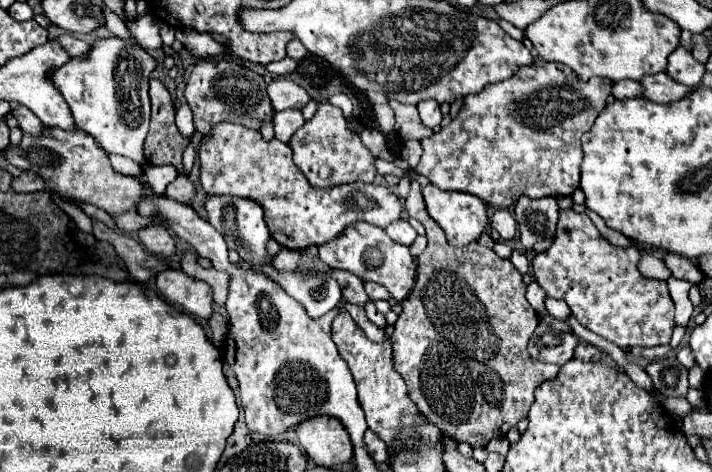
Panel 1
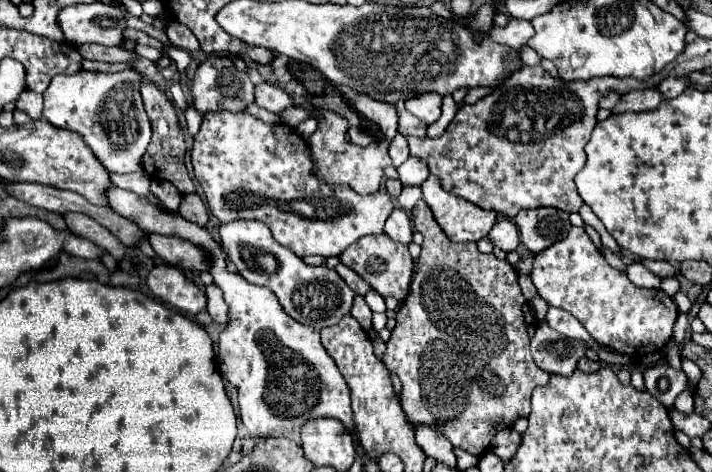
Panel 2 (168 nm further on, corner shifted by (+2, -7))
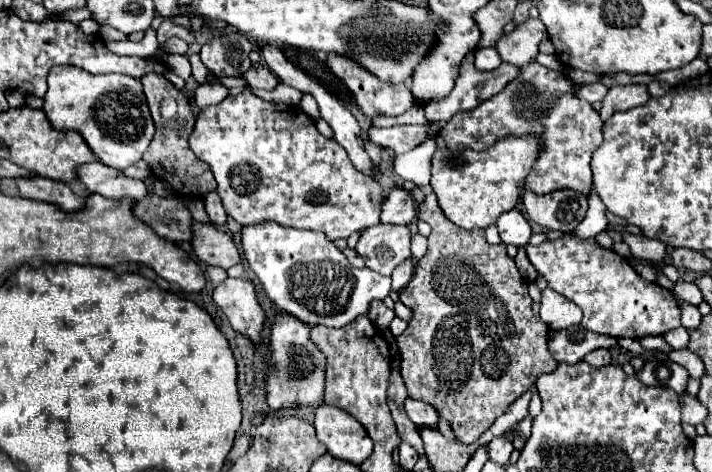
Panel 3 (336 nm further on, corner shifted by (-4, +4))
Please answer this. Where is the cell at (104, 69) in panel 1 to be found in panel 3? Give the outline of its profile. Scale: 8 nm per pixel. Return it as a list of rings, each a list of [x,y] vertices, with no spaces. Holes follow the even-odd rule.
[[[54,66],[48,74],[48,92],[42,110],[54,128],[80,132],[100,162],[116,170],[124,170],[142,160],[156,132],[142,82],[122,74],[94,76],[74,66]]]

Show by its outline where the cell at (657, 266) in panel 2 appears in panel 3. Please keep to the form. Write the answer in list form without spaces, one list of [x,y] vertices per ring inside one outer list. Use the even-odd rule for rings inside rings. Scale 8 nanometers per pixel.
[[[622,234],[624,242],[630,246],[632,256],[638,260],[652,260],[662,262],[666,260],[666,246],[660,240],[648,240],[646,236],[634,236],[634,234]]]

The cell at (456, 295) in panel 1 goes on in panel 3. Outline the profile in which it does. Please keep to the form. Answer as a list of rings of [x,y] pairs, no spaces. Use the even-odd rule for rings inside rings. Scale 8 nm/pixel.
[[[428,194],[428,196],[418,204],[418,218],[424,220],[424,222],[428,222],[428,224],[432,226],[432,234],[428,236],[428,250],[426,250],[426,254],[416,262],[412,280],[410,280],[408,286],[400,292],[400,300],[412,310],[412,318],[410,318],[410,322],[408,322],[408,328],[404,330],[404,334],[400,334],[400,336],[396,338],[398,348],[400,348],[400,360],[402,360],[402,364],[400,364],[400,368],[402,368],[402,378],[404,378],[404,384],[406,384],[406,388],[408,388],[408,396],[410,396],[410,398],[422,400],[422,402],[426,402],[426,404],[432,404],[432,406],[438,410],[438,414],[450,422],[450,426],[452,426],[456,438],[458,438],[462,444],[474,444],[474,442],[492,426],[492,422],[508,410],[508,406],[510,406],[514,400],[518,400],[522,394],[526,394],[526,392],[536,384],[538,376],[552,372],[552,370],[558,366],[558,362],[552,358],[552,354],[550,354],[550,350],[548,350],[548,344],[546,344],[546,342],[548,342],[548,326],[546,326],[546,324],[540,320],[540,316],[538,316],[540,304],[530,298],[530,294],[528,294],[528,282],[520,276],[520,272],[518,272],[514,260],[506,254],[506,244],[492,246],[492,244],[486,242],[484,230],[470,230],[470,232],[466,232],[466,230],[458,228],[456,224],[450,224],[450,220],[446,220],[442,208],[438,206],[438,200],[436,200],[434,194]]]

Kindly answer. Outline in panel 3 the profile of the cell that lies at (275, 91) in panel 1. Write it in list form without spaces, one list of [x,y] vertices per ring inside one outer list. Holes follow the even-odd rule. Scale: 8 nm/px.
[[[254,66],[254,68],[250,68],[244,74],[244,80],[252,88],[260,88],[260,90],[274,90],[278,86],[278,78],[266,66]]]

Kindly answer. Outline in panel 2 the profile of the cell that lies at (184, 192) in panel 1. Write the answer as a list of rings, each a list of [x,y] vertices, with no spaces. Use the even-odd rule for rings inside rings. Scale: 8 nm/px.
[[[184,195],[182,203],[180,203],[180,211],[178,211],[186,221],[192,221],[200,227],[206,227],[208,223],[208,209],[204,205],[204,201],[198,195]]]

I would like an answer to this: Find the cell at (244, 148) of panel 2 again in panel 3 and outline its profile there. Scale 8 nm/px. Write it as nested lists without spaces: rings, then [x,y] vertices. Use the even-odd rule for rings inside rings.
[[[250,92],[226,96],[220,104],[198,112],[194,132],[190,134],[190,148],[212,168],[222,204],[228,216],[240,224],[274,220],[282,226],[322,232],[328,240],[336,240],[380,222],[382,200],[386,200],[384,188],[372,176],[362,176],[362,172],[350,164],[346,150],[336,140],[324,138],[316,130],[314,120],[296,104],[264,102]]]

